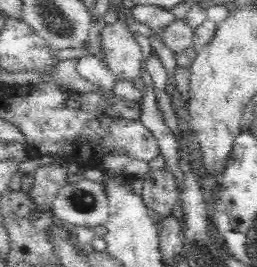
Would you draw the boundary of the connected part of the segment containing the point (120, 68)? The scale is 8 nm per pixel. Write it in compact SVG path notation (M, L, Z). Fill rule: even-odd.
M124 20L106 24L100 32L104 64L122 81L136 81L142 77L142 48Z

